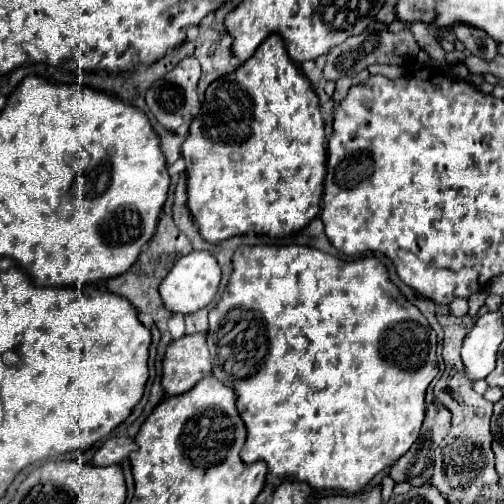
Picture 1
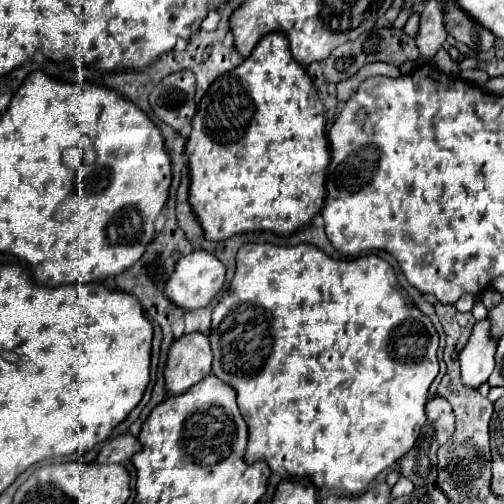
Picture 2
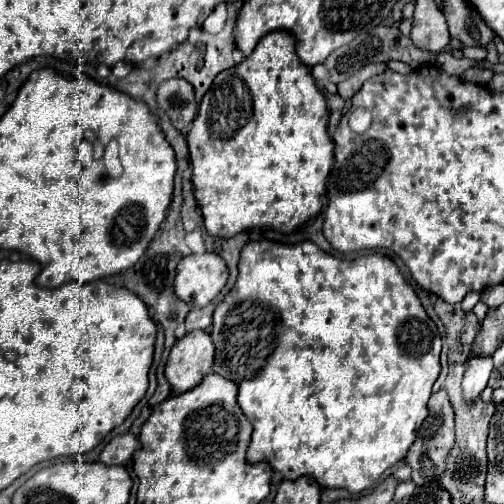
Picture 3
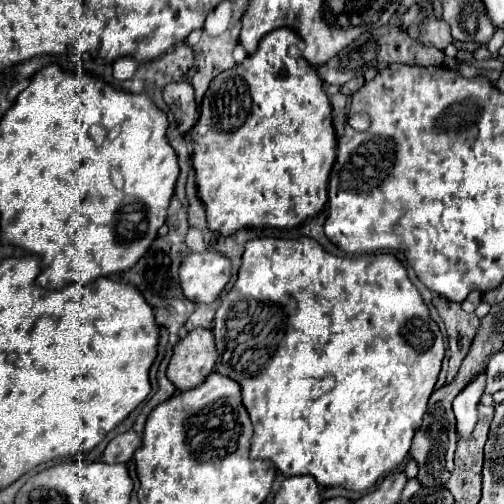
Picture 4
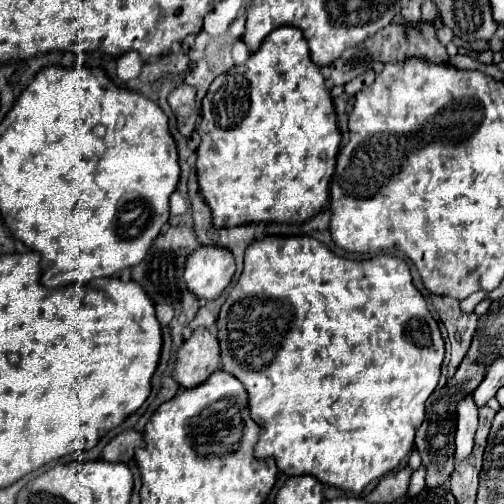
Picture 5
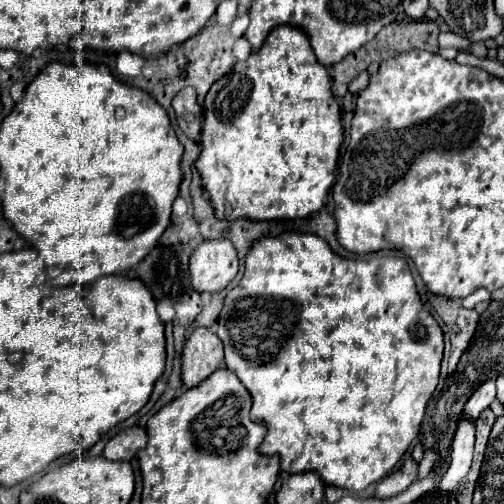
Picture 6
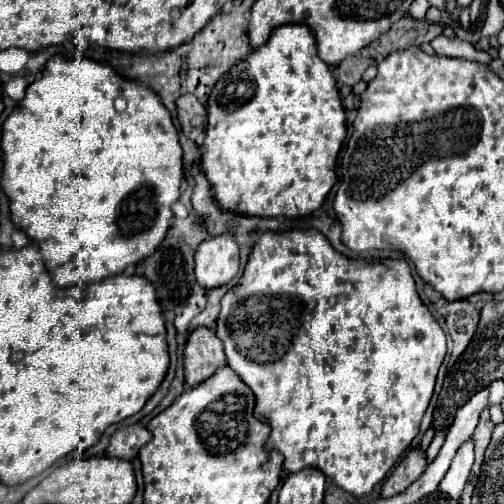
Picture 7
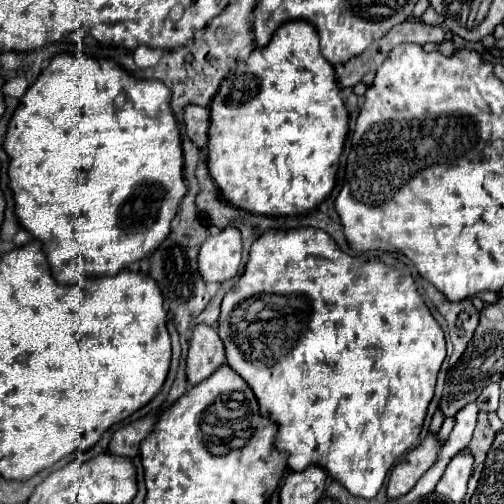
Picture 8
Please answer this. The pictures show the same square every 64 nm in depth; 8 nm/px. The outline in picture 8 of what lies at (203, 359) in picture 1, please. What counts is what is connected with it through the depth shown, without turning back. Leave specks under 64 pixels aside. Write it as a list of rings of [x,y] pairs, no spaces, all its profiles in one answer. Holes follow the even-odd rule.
[[[198,324],[192,332],[188,356],[186,356],[186,376],[188,382],[200,384],[212,372],[216,372],[222,364],[226,364],[224,344],[216,332],[216,328]]]

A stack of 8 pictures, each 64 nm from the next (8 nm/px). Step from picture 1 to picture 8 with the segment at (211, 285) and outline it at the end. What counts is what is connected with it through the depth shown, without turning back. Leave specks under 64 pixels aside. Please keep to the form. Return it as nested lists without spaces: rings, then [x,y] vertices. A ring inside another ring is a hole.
[[[232,226],[220,230],[216,236],[208,236],[198,252],[198,272],[204,282],[226,282],[238,274],[240,268],[240,254],[242,254],[242,242],[240,232]]]

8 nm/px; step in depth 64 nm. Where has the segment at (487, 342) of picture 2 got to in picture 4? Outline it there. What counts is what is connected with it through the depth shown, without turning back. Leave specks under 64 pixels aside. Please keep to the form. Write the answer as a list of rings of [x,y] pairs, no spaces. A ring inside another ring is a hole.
[[[486,372],[474,376],[454,398],[454,414],[458,420],[458,432],[462,436],[470,436],[472,428],[476,426],[476,406],[486,386]]]

